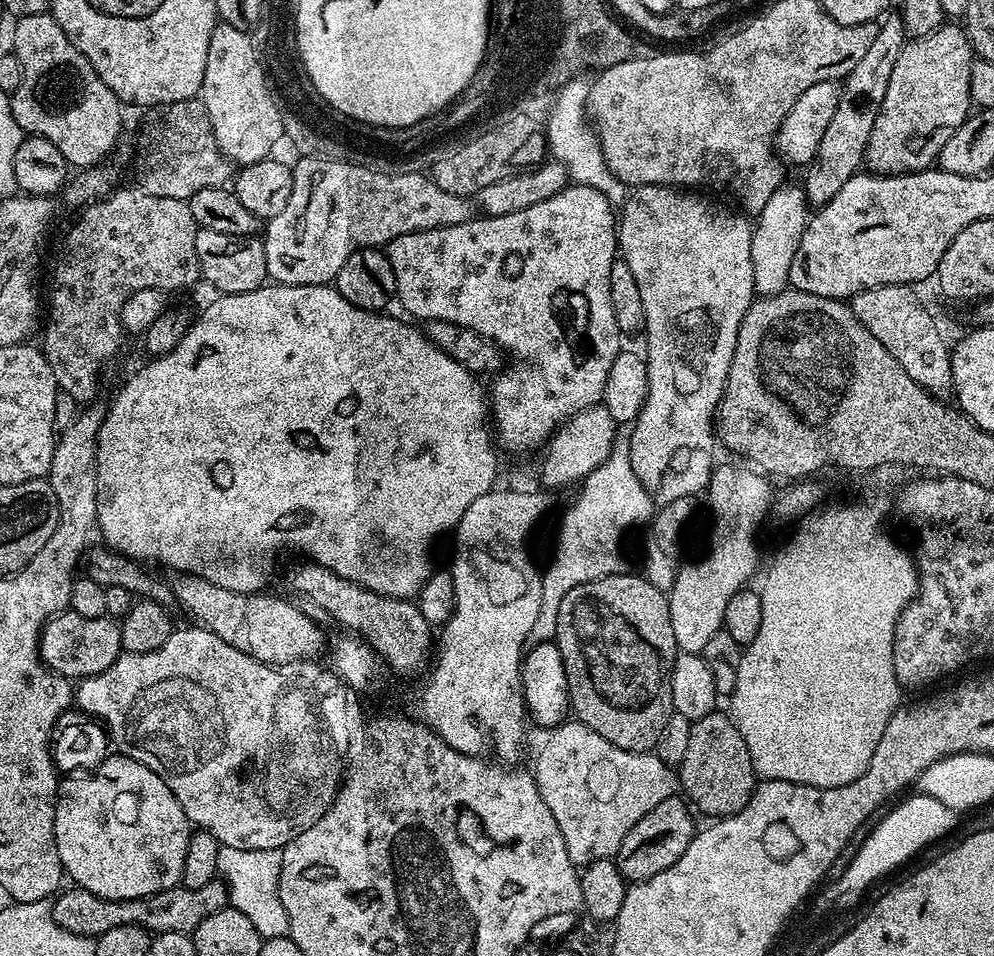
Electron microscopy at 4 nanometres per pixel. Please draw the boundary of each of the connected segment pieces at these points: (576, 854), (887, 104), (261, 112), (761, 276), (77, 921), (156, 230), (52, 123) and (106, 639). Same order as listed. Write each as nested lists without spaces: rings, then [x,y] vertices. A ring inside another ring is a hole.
[[[575,718],[565,719],[545,736],[536,756],[534,783],[562,830],[566,854],[574,865],[613,859],[634,824],[658,802],[677,795],[677,769],[655,751],[623,752]]]
[[[945,22],[934,34],[905,43],[868,138],[866,164],[873,173],[922,172],[937,163],[942,146],[950,142],[950,134],[968,119],[973,107],[969,96],[973,59],[967,31],[956,22]]]
[[[217,23],[216,29],[210,34],[210,54],[206,54],[206,74],[202,78],[199,99],[202,101],[206,114],[210,118],[210,126],[214,134],[216,148],[224,159],[236,166],[253,164],[259,160],[267,160],[273,155],[272,147],[281,142],[285,131],[285,117],[280,108],[272,101],[268,93],[265,66],[252,45],[251,35],[243,27],[235,24]]]
[[[786,182],[778,190],[774,190],[770,202],[766,202],[766,206],[762,206],[762,210],[755,217],[752,241],[750,242],[750,262],[754,266],[754,286],[756,287],[755,295],[757,297],[773,296],[789,287],[790,266],[794,262],[794,254],[798,254],[798,242],[806,230],[809,219],[810,205],[808,197],[805,196],[805,191],[799,183]]]
[[[220,878],[212,880],[206,886],[197,888],[177,886],[137,900],[107,900],[98,898],[98,894],[90,894],[90,890],[85,888],[75,886],[66,888],[51,901],[54,922],[67,931],[91,938],[106,934],[106,930],[114,930],[114,926],[126,924],[137,924],[140,928],[145,928],[149,934],[161,932],[191,934],[203,920],[210,918],[210,914],[229,907],[228,890]]]
[[[129,186],[129,188],[120,188],[117,187],[115,190],[108,193],[107,196],[104,197],[102,200],[93,200],[91,204],[87,205],[83,209],[84,212],[81,214],[80,217],[77,218],[76,221],[72,224],[72,229],[69,230],[68,233],[64,236],[64,245],[60,248],[60,253],[56,256],[56,265],[52,268],[52,289],[47,289],[46,292],[46,319],[43,321],[42,324],[42,332],[44,328],[44,344],[42,343],[42,351],[44,354],[44,357],[46,358],[46,362],[50,362],[50,370],[54,374],[54,378],[56,379],[56,387],[59,389],[61,393],[64,392],[66,395],[69,396],[72,400],[84,400],[80,402],[92,402],[97,399],[96,396],[96,387],[100,384],[100,371],[103,370],[104,364],[108,364],[111,362],[112,359],[115,358],[116,355],[120,352],[120,343],[123,342],[124,339],[126,339],[126,333],[124,331],[124,327],[120,324],[120,307],[123,306],[123,304],[126,302],[126,298],[130,298],[130,294],[134,294],[138,290],[146,290],[147,288],[159,288],[163,290],[165,293],[171,294],[172,291],[175,290],[175,288],[188,288],[191,286],[192,283],[195,282],[195,280],[199,281],[201,279],[200,275],[200,267],[198,266],[198,254],[194,254],[194,238],[196,237],[196,223],[194,222],[194,214],[190,214],[190,206],[188,205],[188,201],[186,200],[179,200],[178,198],[158,198],[154,194],[146,194],[144,191],[141,190],[141,188],[137,188],[135,186]]]
[[[43,12],[21,16],[13,24],[16,25],[12,28],[11,51],[18,58],[24,75],[18,90],[10,96],[12,113],[18,126],[27,135],[41,136],[46,138],[46,142],[54,142],[66,164],[73,169],[83,170],[104,162],[120,136],[120,99],[112,93],[110,86],[106,86],[106,82],[102,82],[102,78],[98,78],[51,14]]]
[[[65,610],[49,618],[40,631],[40,659],[50,671],[58,676],[67,676],[72,682],[79,682],[85,676],[102,674],[102,670],[110,670],[110,666],[114,666],[120,655],[122,655],[120,624],[109,615],[102,618],[82,618],[82,614]]]

